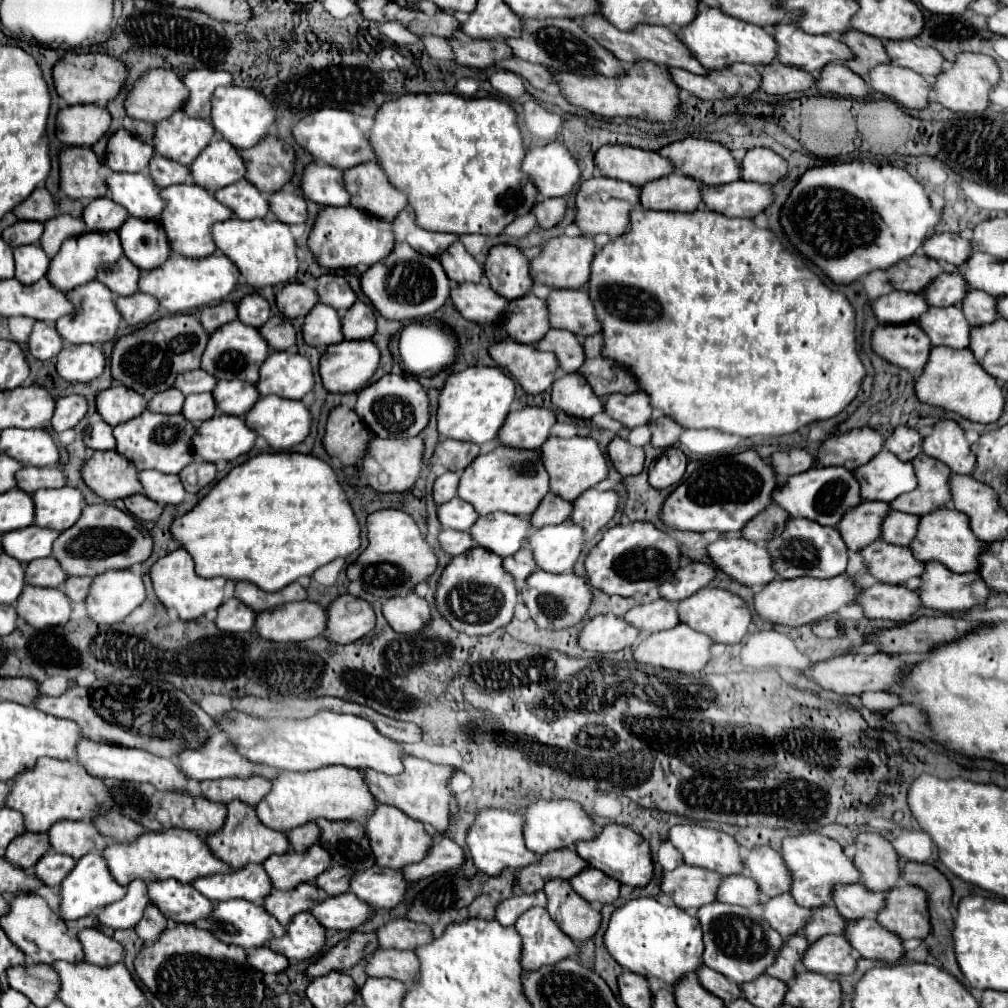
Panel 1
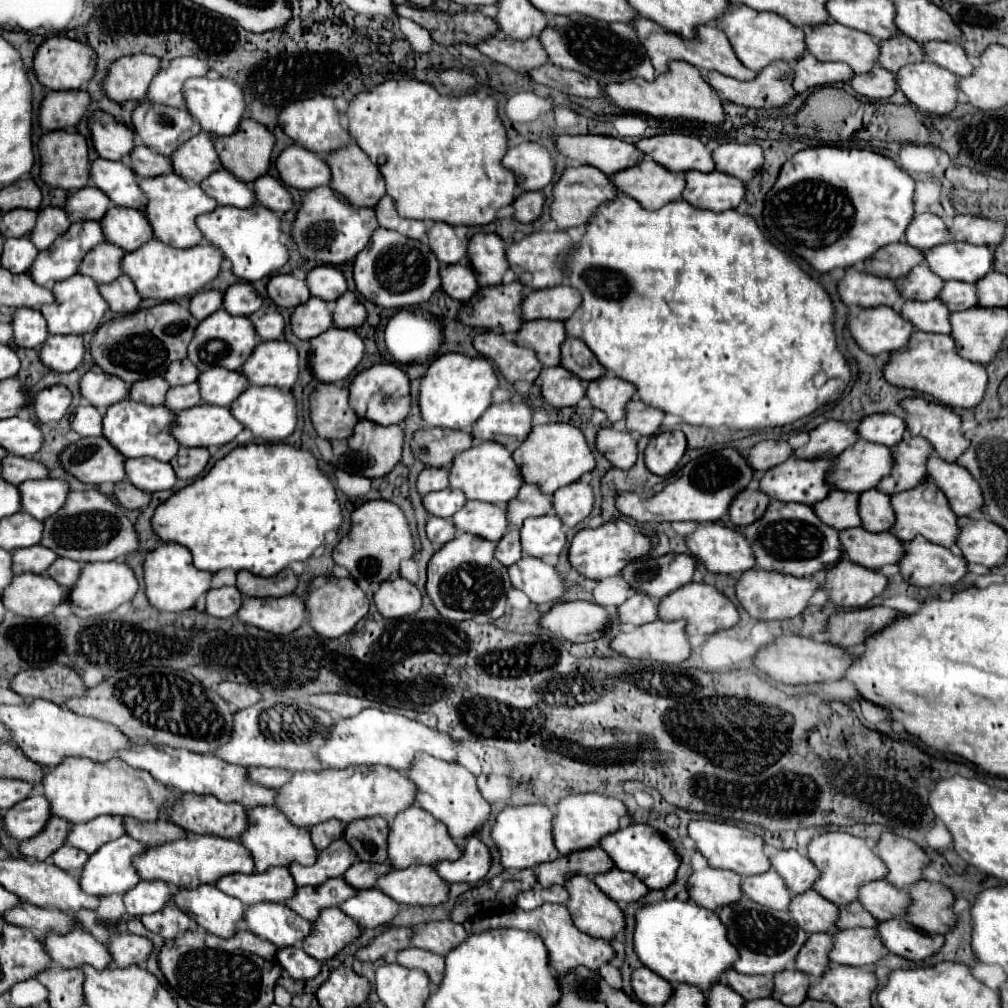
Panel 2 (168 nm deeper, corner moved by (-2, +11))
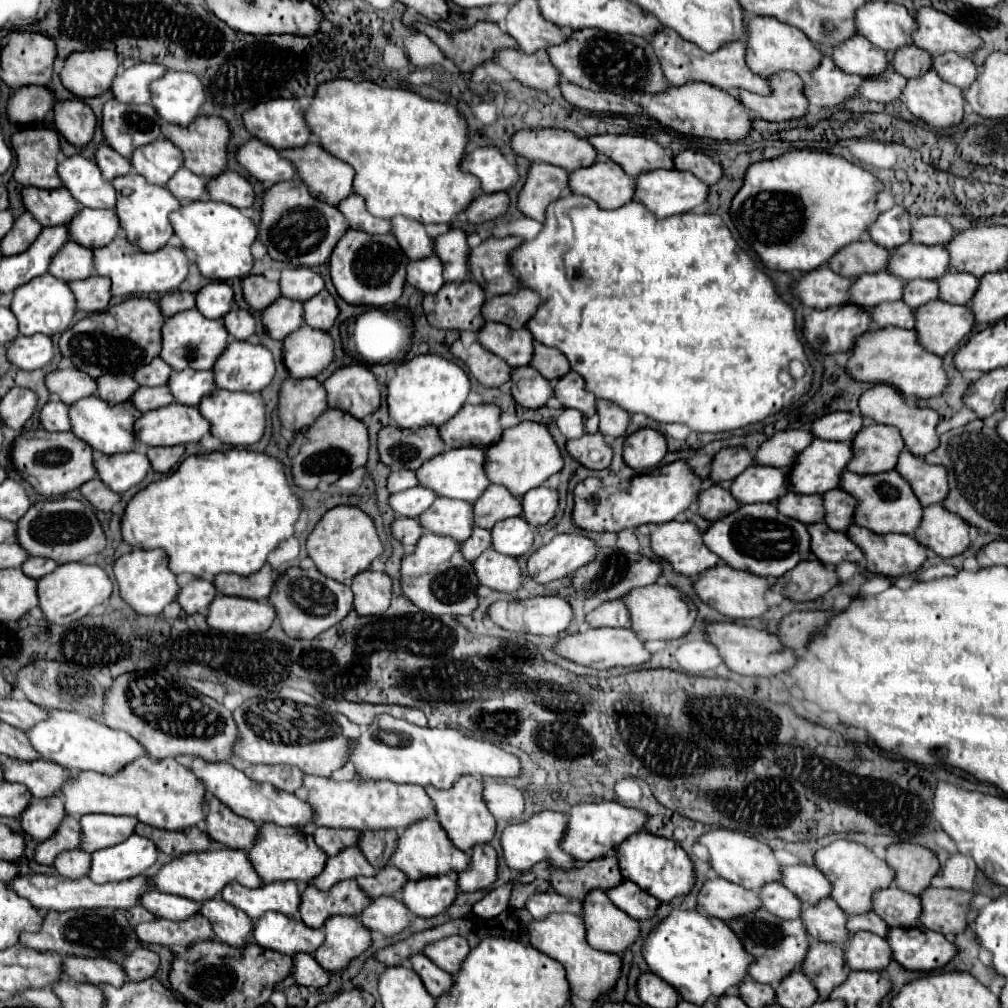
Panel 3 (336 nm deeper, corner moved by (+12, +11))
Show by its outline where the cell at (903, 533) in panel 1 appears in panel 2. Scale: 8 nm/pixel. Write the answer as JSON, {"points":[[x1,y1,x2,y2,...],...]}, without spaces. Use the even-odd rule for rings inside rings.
{"points":[[878,489,864,491,860,495,862,527,872,533,890,531,894,525,894,509,890,507,890,495,882,495]]}

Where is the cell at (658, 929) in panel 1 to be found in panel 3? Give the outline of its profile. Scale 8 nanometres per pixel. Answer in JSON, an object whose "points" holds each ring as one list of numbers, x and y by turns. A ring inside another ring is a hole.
{"points":[[672,911,672,915,666,917,650,933,642,951,652,973,668,981,680,993,682,999,688,999,690,1003,698,1005,704,1005,708,999,718,999,720,995,726,995,728,989,738,987,748,977,748,967,752,965,752,957,744,951,744,945,740,943,740,939,736,939,734,931,724,921,704,915,700,911]]}

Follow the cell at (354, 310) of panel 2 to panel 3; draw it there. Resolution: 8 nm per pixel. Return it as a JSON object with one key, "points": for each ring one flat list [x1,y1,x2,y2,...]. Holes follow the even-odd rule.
{"points":[[326,289,314,295,312,299,304,301,304,323,306,325,320,329,320,331,328,331,334,325,336,317,338,317,336,301]]}

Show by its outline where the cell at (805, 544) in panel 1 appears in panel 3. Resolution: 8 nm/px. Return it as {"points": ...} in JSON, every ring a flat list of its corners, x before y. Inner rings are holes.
{"points":[[754,503,740,505,732,515,724,515,724,519,716,519,710,523,708,531,702,535,704,545,716,553,730,567,740,571,752,571,754,575,774,579,796,567,796,563,810,559,810,535,806,525,788,519,780,513,772,503]]}

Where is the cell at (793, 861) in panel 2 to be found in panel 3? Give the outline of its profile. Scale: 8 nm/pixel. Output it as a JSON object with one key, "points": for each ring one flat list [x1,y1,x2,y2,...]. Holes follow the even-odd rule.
{"points":[[814,865,808,867,784,867,782,869,782,883,800,897,804,905,818,903,820,899,830,897,832,883,822,875,820,869]]}

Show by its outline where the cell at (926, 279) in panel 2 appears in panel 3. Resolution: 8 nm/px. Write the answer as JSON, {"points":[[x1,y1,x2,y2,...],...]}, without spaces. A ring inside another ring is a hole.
{"points":[[886,271,860,275,852,283,850,303,864,307,864,309,872,309,882,301,902,299,902,289,904,289,904,279,890,275]]}

